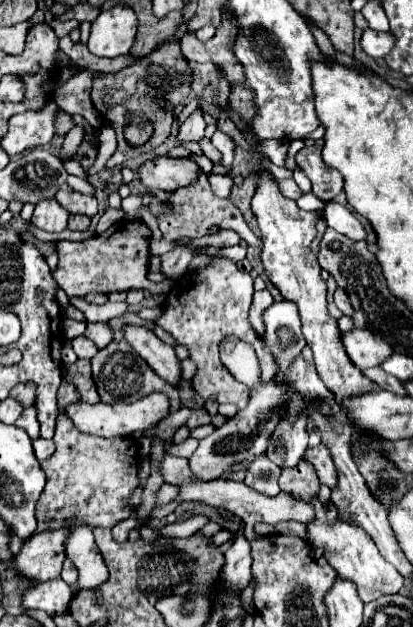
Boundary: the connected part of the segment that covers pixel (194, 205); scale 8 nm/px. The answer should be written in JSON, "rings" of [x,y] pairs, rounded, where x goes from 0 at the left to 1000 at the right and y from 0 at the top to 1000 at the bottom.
{"rings":[[[482,268],[477,274],[477,287],[462,290],[458,297],[443,297],[433,303],[424,303],[424,309],[414,316],[404,316],[400,322],[409,322],[419,329],[419,338],[409,344],[390,344],[385,348],[385,364],[390,370],[400,370],[404,383],[429,383],[429,380],[487,380],[506,370],[511,360],[530,360],[530,364],[559,364],[569,367],[608,396],[632,399],[632,380],[622,380],[608,364],[598,360],[598,354],[588,354],[588,344],[579,341],[574,329],[564,329],[559,319],[535,319],[521,316],[501,287],[501,278]]]}

